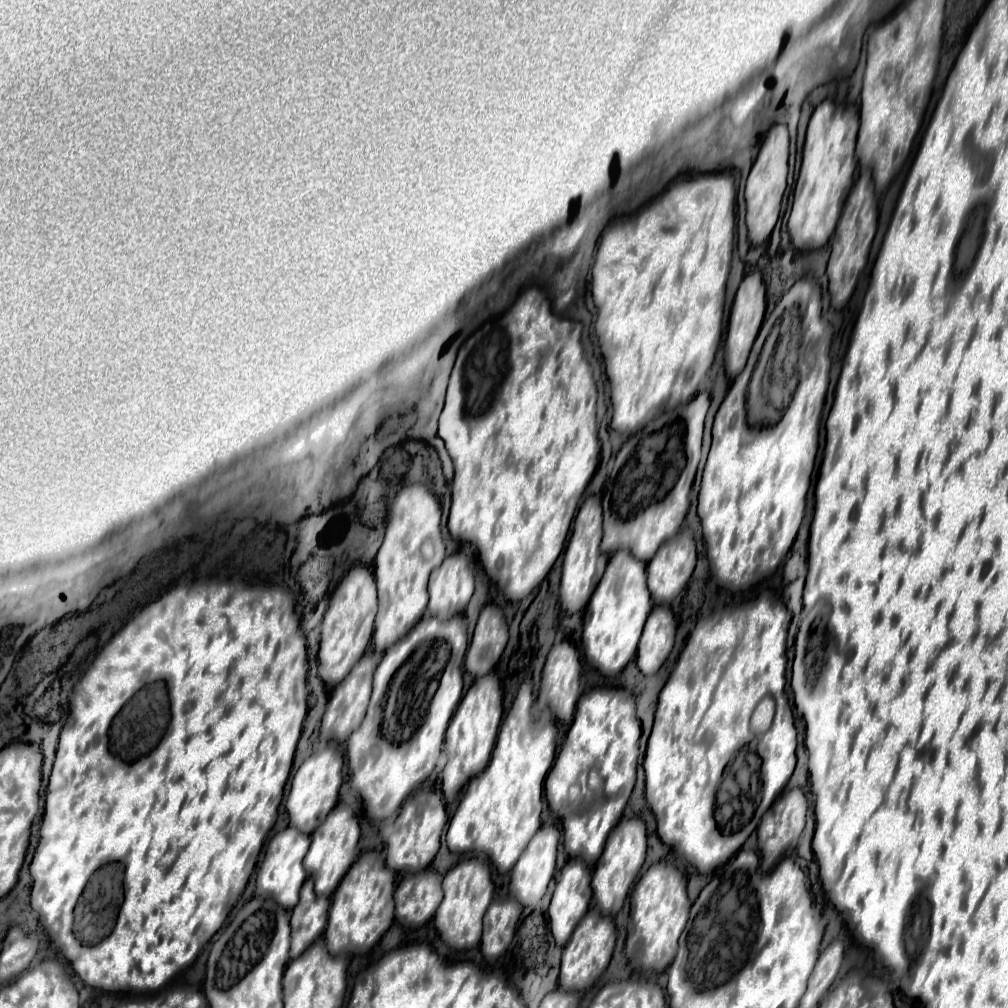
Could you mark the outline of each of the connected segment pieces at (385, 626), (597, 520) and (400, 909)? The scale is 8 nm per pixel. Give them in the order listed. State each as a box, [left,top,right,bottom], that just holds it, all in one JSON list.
[[374,482,446,652],[560,496,608,614],[394,868,442,930]]

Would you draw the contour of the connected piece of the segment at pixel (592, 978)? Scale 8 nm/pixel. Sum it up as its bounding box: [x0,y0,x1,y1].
[560,908,616,992]

